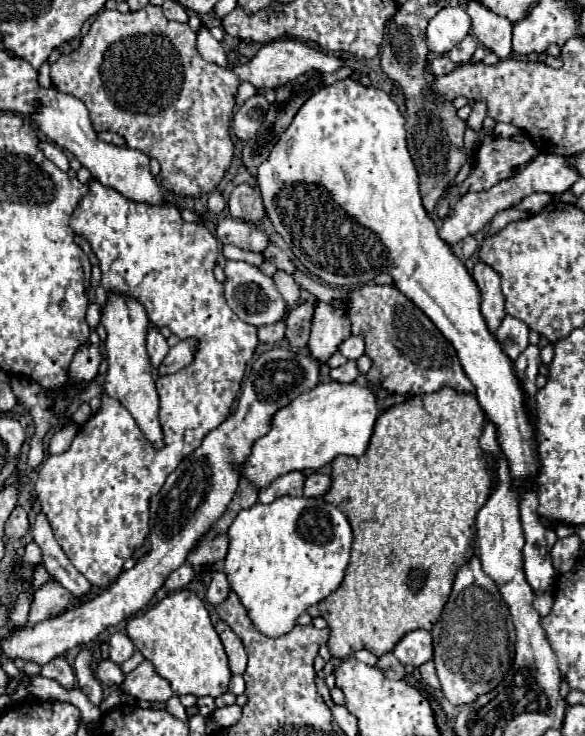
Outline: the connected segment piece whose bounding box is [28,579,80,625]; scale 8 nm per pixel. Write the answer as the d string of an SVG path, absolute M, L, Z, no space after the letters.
M48 579L34 593L34 601L32 601L30 615L28 615L28 625L36 625L50 617L58 617L60 613L76 609L78 605L80 601L68 589L62 589L62 585L56 579Z

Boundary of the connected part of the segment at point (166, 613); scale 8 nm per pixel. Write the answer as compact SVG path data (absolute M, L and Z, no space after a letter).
M182 589L166 595L144 615L130 619L126 631L136 649L150 659L156 673L170 683L176 695L194 695L196 699L210 695L216 699L228 691L228 681L232 677L228 657L210 615L196 593Z

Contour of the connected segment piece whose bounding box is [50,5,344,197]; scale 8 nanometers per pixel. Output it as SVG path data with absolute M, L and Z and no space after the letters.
M146 5L144 9L126 15L120 11L98 13L90 25L90 31L82 37L80 47L68 55L60 55L60 59L50 67L50 75L56 89L84 101L96 133L114 131L122 135L130 149L138 149L148 157L158 159L162 167L160 179L166 189L182 197L198 197L214 191L230 167L234 155L230 123L234 115L234 95L240 83L249 82L257 90L266 87L276 89L310 69L332 73L342 65L344 59L324 55L316 49L310 49L302 41L280 39L262 45L258 53L242 65L220 67L204 61L204 57L198 53L196 33L188 23L168 21L162 15L162 7Z

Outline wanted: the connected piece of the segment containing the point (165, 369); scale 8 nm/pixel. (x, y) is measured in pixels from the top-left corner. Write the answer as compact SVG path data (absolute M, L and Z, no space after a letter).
M186 339L186 341L178 341L178 345L174 345L168 355L164 357L164 361L160 363L160 367L156 369L158 375L170 375L170 373L176 373L180 371L182 367L190 365L192 363L192 355L194 355L194 347L196 347L196 341L194 339Z

